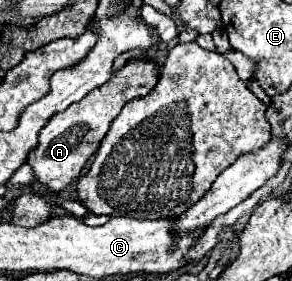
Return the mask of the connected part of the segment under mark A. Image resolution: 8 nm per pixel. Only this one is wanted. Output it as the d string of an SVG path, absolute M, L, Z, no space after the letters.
M129 59L125 67L113 71L111 79L87 93L79 103L69 105L65 111L55 113L39 133L39 143L29 153L27 165L33 169L35 179L51 191L65 189L71 181L81 175L81 169L89 157L99 149L111 121L119 115L121 107L135 97L143 97L157 83L157 67L145 59Z

